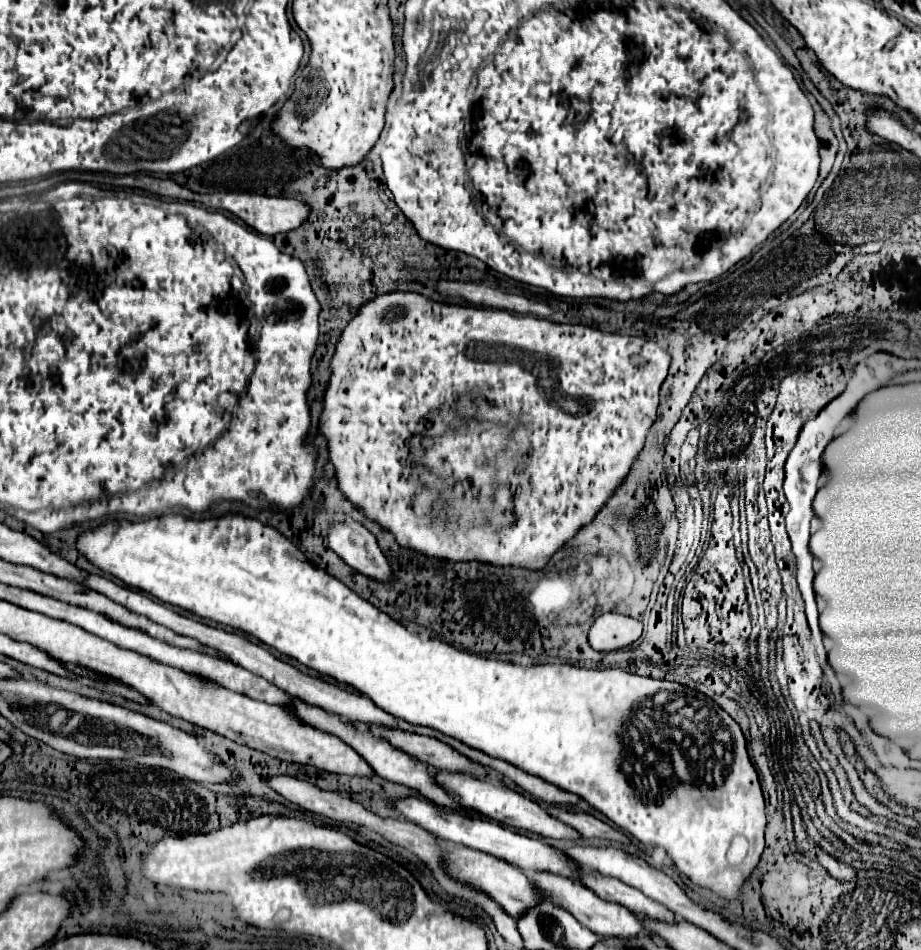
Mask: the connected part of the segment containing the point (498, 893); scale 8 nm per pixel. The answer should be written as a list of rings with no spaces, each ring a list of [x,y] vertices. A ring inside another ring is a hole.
[[[444,844],[446,852],[444,852],[444,866],[446,866],[446,872],[460,880],[460,882],[466,882],[466,884],[472,884],[474,888],[478,890],[484,890],[486,894],[490,894],[510,916],[514,918],[520,918],[524,916],[528,910],[526,908],[534,908],[536,904],[542,904],[546,902],[544,894],[534,886],[534,882],[528,880],[528,876],[508,864],[506,860],[500,860],[496,856],[490,856],[486,852],[478,852],[478,850],[472,850],[472,848],[466,848],[466,846],[454,846],[454,844]]]

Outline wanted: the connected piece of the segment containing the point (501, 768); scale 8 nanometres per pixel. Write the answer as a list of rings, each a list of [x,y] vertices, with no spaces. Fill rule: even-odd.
[[[398,720],[398,728],[404,730],[404,732],[414,732],[414,734],[422,734],[422,736],[432,736],[432,738],[438,738],[438,740],[450,744],[452,748],[456,748],[456,750],[462,752],[464,756],[470,756],[472,760],[478,760],[478,764],[486,764],[488,768],[492,768],[492,770],[498,772],[500,776],[504,776],[504,778],[508,778],[510,782],[514,782],[516,786],[520,786],[524,792],[528,792],[528,794],[532,794],[534,798],[544,800],[544,802],[548,802],[548,804],[552,804],[552,806],[558,806],[558,804],[582,806],[582,808],[586,806],[580,796],[570,794],[570,792],[566,792],[566,790],[562,790],[562,788],[558,788],[558,786],[554,786],[554,784],[542,780],[542,778],[538,778],[538,776],[532,776],[532,774],[528,774],[528,772],[524,772],[524,770],[520,770],[520,768],[516,768],[514,764],[510,764],[510,762],[506,762],[506,760],[492,758],[492,756],[488,756],[486,752],[474,750],[474,748],[470,748],[470,746],[458,742],[456,738],[450,738],[450,736],[446,736],[446,734],[434,730],[434,728],[414,726],[414,724],[408,724],[408,722],[404,722],[404,720]]]

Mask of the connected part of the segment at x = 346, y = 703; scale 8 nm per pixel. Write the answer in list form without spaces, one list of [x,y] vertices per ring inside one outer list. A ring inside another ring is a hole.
[[[90,574],[90,576],[86,578],[86,588],[96,590],[96,592],[102,592],[102,594],[108,596],[110,600],[114,600],[114,602],[126,606],[128,610],[138,612],[138,614],[144,614],[144,616],[148,616],[150,620],[154,620],[154,622],[158,622],[158,624],[162,624],[162,626],[166,626],[166,628],[170,628],[170,630],[182,634],[182,636],[196,638],[196,640],[200,640],[202,644],[206,644],[206,646],[210,646],[210,648],[218,648],[218,650],[224,652],[228,658],[232,658],[234,664],[240,664],[242,668],[246,668],[246,670],[250,670],[250,672],[254,672],[254,674],[258,674],[258,676],[270,680],[274,686],[278,686],[280,690],[288,692],[290,696],[296,696],[296,698],[300,698],[300,700],[306,700],[308,704],[320,706],[320,708],[324,708],[326,712],[338,714],[338,716],[344,718],[344,720],[356,722],[358,726],[368,726],[368,724],[370,724],[370,726],[396,728],[396,718],[394,718],[392,714],[384,712],[382,708],[378,708],[368,696],[364,696],[364,694],[352,694],[352,692],[340,690],[338,686],[328,684],[328,682],[324,682],[324,680],[320,680],[320,678],[302,674],[302,672],[296,670],[294,666],[290,666],[290,664],[286,664],[286,662],[274,658],[264,646],[254,644],[254,642],[250,642],[250,640],[246,640],[246,638],[242,638],[242,636],[238,636],[238,634],[232,634],[232,632],[226,632],[226,630],[220,630],[220,628],[214,628],[214,626],[206,626],[206,624],[202,624],[202,622],[198,622],[198,620],[186,618],[186,616],[174,612],[172,608],[154,602],[152,598],[144,596],[142,592],[132,590],[132,588],[124,588],[124,586],[118,586],[118,584],[114,584],[112,580],[102,578],[102,576]]]

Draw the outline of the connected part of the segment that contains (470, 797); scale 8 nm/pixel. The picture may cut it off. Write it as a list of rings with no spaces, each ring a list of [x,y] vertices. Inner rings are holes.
[[[438,772],[438,782],[452,792],[452,796],[456,796],[456,800],[464,806],[464,808],[472,808],[492,820],[498,820],[506,826],[512,826],[512,828],[518,828],[518,830],[528,830],[528,832],[534,832],[534,834],[540,834],[540,836],[546,836],[546,838],[556,838],[556,840],[578,840],[580,834],[564,824],[562,820],[558,820],[556,816],[548,814],[538,802],[522,796],[520,792],[516,790],[510,790],[506,786],[500,786],[500,784],[494,784],[490,780],[482,780],[482,778],[472,778],[472,776],[462,776],[462,774],[450,774],[450,772]]]

